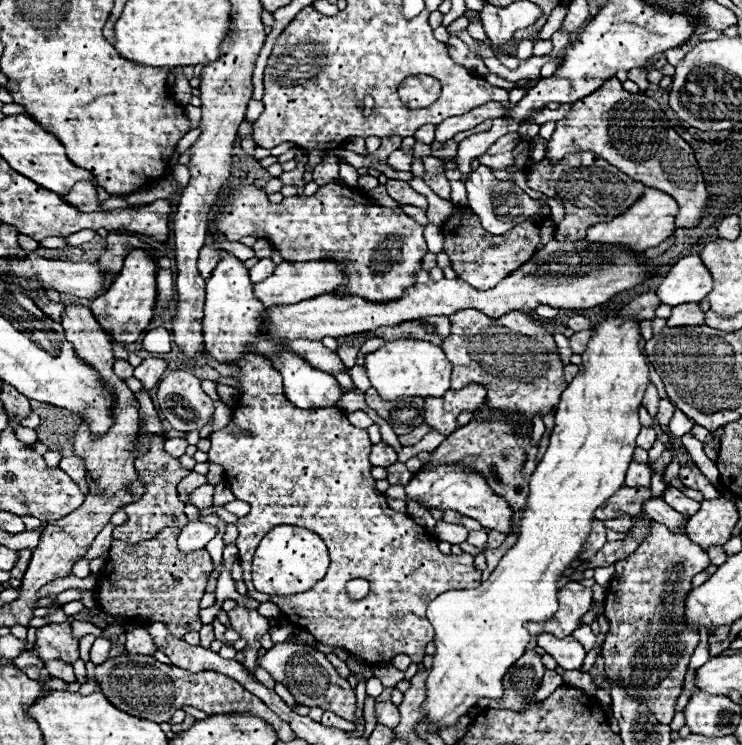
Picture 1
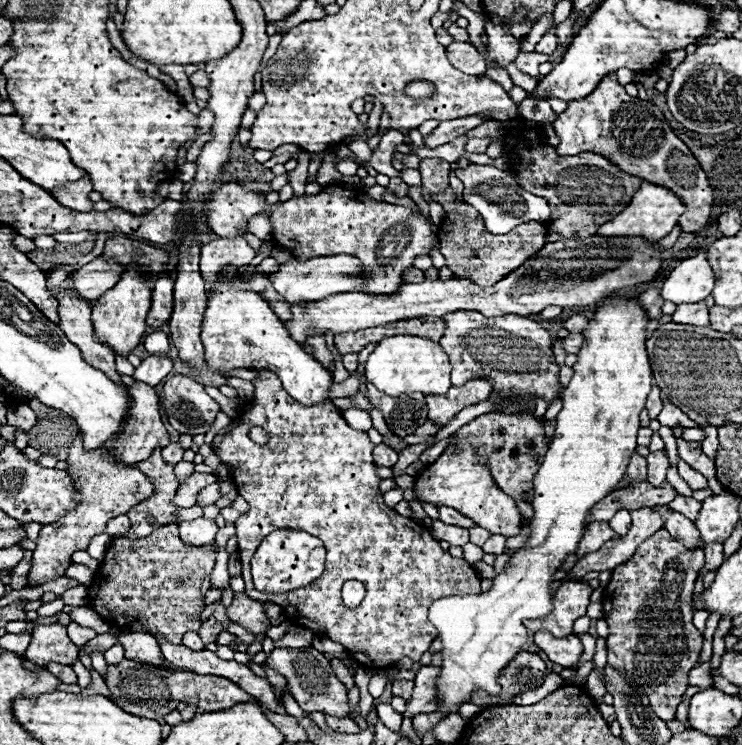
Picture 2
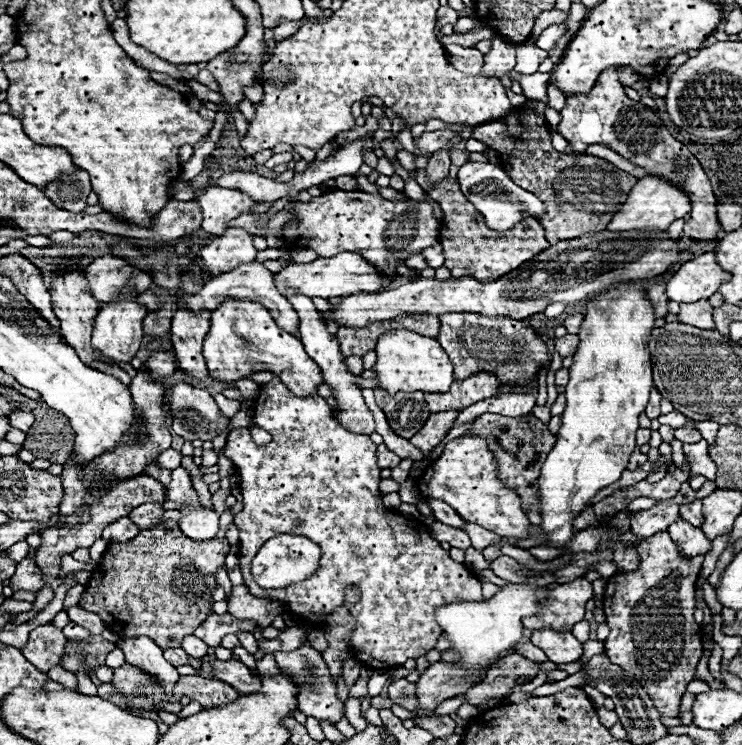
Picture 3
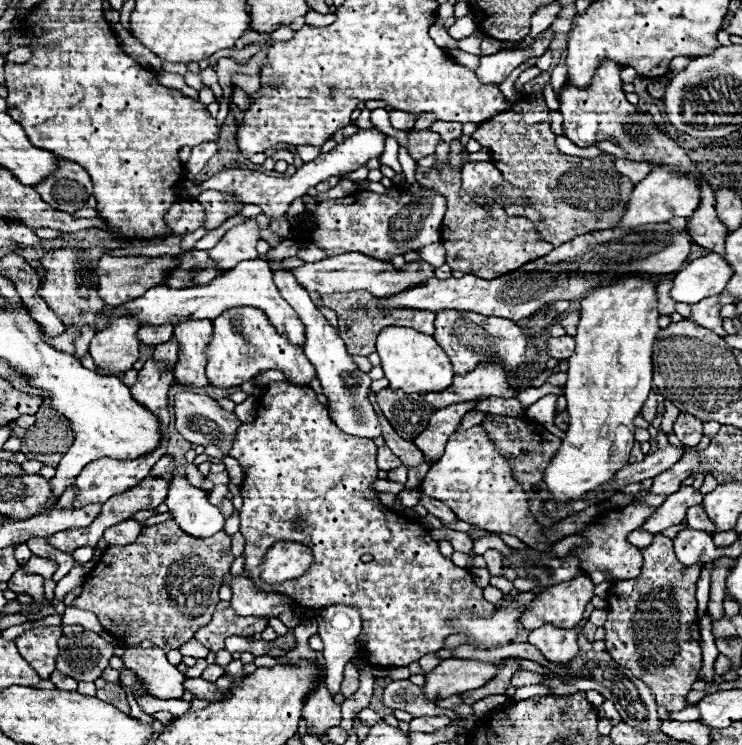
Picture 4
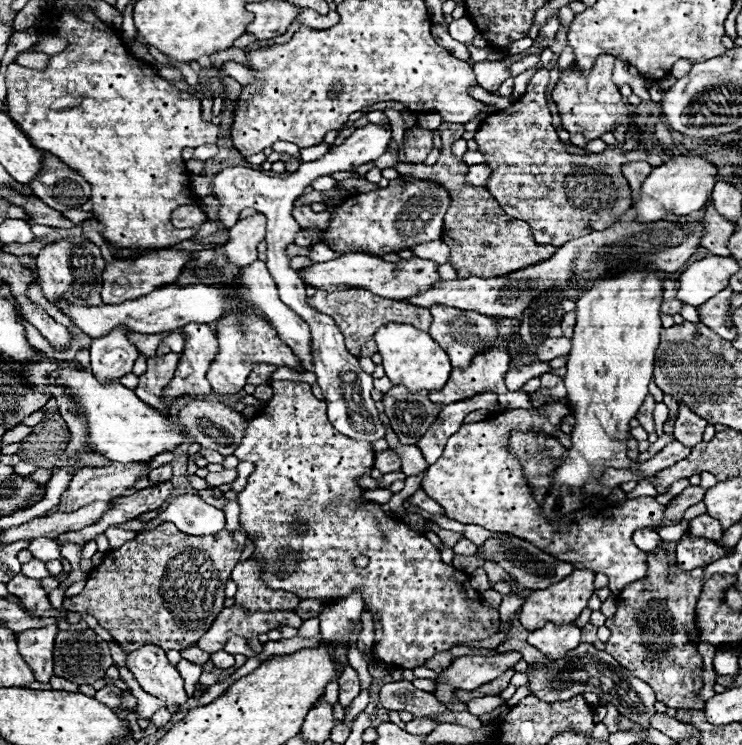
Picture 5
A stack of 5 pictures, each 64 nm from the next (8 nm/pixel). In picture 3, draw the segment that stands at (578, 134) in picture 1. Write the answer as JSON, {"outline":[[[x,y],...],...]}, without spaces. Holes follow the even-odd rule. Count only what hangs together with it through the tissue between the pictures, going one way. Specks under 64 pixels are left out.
{"outline":[[[608,68],[600,74],[598,82],[594,84],[592,92],[588,94],[572,94],[566,98],[566,106],[560,110],[560,124],[558,124],[558,134],[566,138],[568,146],[572,148],[574,154],[582,154],[588,146],[592,144],[602,144],[602,146],[608,146],[612,148],[614,152],[618,152],[622,158],[630,160],[632,164],[640,166],[646,170],[646,174],[650,176],[658,176],[658,178],[664,178],[668,180],[672,186],[684,190],[690,198],[690,214],[684,216],[684,236],[686,238],[696,238],[696,240],[720,240],[718,232],[720,232],[720,224],[718,224],[718,218],[716,218],[716,198],[714,198],[714,192],[712,192],[712,186],[710,186],[710,180],[708,176],[704,174],[700,162],[688,152],[688,148],[678,142],[676,138],[672,138],[672,134],[668,132],[668,128],[662,124],[662,118],[658,112],[646,108],[642,102],[634,102],[630,100],[626,94],[624,94],[624,86],[618,82],[618,74],[614,68]]]}

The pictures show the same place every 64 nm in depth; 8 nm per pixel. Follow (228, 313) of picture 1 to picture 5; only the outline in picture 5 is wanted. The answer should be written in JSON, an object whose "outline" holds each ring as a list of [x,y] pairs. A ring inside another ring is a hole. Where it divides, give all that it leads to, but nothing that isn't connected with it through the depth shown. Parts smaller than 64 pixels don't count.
{"outline":[[[238,310],[232,312],[216,322],[218,332],[218,352],[206,372],[208,382],[212,384],[212,390],[220,394],[236,394],[246,384],[246,378],[250,376],[252,368],[256,364],[272,364],[272,366],[286,366],[294,372],[306,372],[306,368],[300,364],[298,356],[278,338],[276,330],[260,316]]]}

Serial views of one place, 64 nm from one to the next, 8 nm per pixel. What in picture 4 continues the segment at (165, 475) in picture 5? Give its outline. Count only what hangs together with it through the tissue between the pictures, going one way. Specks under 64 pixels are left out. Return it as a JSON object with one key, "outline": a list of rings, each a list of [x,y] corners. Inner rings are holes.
{"outline":[[[164,454],[164,456],[154,464],[150,476],[152,476],[152,478],[158,478],[158,476],[162,476],[162,474],[166,474],[166,472],[170,472],[170,474],[174,472],[174,458],[172,458],[170,454]]]}

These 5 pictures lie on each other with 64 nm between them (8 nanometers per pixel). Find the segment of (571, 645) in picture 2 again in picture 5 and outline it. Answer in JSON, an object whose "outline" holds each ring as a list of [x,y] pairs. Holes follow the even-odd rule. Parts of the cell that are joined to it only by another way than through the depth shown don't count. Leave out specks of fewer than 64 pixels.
{"outline":[[[548,622],[544,628],[528,634],[528,644],[538,648],[544,656],[558,660],[560,656],[568,656],[580,644],[580,628],[574,624],[556,626]]]}

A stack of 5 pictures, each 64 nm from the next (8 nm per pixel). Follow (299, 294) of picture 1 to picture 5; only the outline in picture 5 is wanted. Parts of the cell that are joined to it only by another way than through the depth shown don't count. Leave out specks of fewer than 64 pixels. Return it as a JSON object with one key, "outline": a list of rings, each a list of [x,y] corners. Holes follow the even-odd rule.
{"outline":[[[348,252],[328,262],[314,262],[312,266],[306,266],[300,270],[300,278],[316,290],[336,292],[336,290],[348,290],[348,288],[364,288],[388,300],[406,300],[418,292],[428,290],[434,282],[440,282],[436,262],[412,258],[412,260],[400,260],[394,264],[368,254],[358,254],[358,252]]]}

